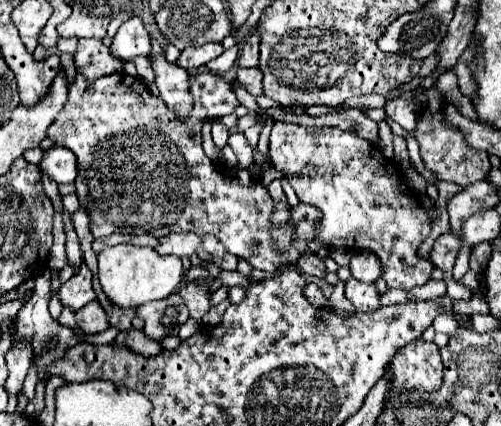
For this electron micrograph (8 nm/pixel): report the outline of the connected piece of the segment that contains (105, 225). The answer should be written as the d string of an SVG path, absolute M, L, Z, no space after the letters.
M125 73L107 75L97 79L95 83L87 83L83 75L77 75L77 81L68 89L68 99L63 109L58 113L55 121L47 131L47 137L55 145L63 145L77 155L77 197L83 207L87 207L91 221L93 221L93 237L103 239L111 233L123 235L155 235L157 239L179 233L191 231L197 235L215 235L225 249L251 263L255 269L275 273L285 265L297 265L299 257L305 253L313 253L321 259L327 259L331 249L323 243L315 243L315 225L321 221L321 211L313 205L299 203L295 209L295 229L297 239L295 247L287 253L271 253L271 195L267 187L255 179L253 185L245 187L239 183L237 177L231 177L223 163L211 161L201 149L201 125L209 117L229 115L239 105L233 83L223 79L215 73L197 73L189 77L189 93L193 97L193 107L187 113L187 121L179 121L177 113L169 109L163 99L149 93L147 85L139 77L131 77Z

